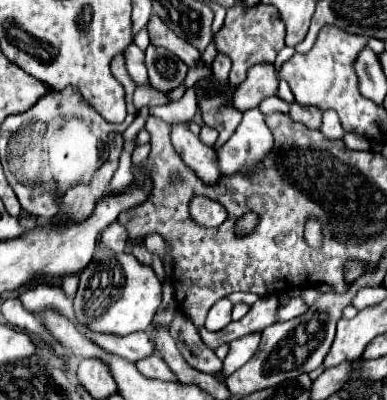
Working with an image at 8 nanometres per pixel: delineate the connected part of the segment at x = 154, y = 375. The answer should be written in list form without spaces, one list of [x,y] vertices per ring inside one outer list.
[[[152,355],[152,357],[146,357],[144,361],[138,361],[136,363],[138,371],[148,377],[148,379],[160,379],[160,381],[178,381],[174,377],[174,373],[168,369],[168,365],[162,361],[160,355]]]

